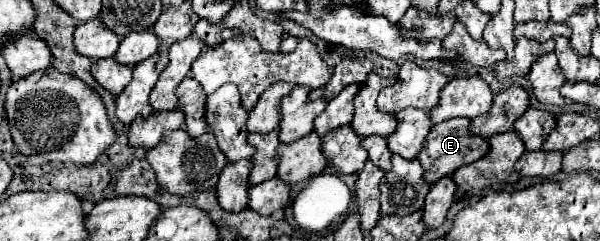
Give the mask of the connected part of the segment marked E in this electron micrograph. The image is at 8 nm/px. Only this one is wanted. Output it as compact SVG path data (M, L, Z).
M449 119L449 121L443 121L443 123L437 123L433 125L433 129L429 131L427 135L427 141L425 141L425 147L423 151L417 155L417 161L421 163L421 167L425 169L423 177L427 183L435 183L439 181L441 177L449 177L455 173L457 167L461 165L467 165L467 163L473 163L477 159L481 159L487 151L489 151L489 145L485 139L481 137L473 137L469 131L469 119Z

